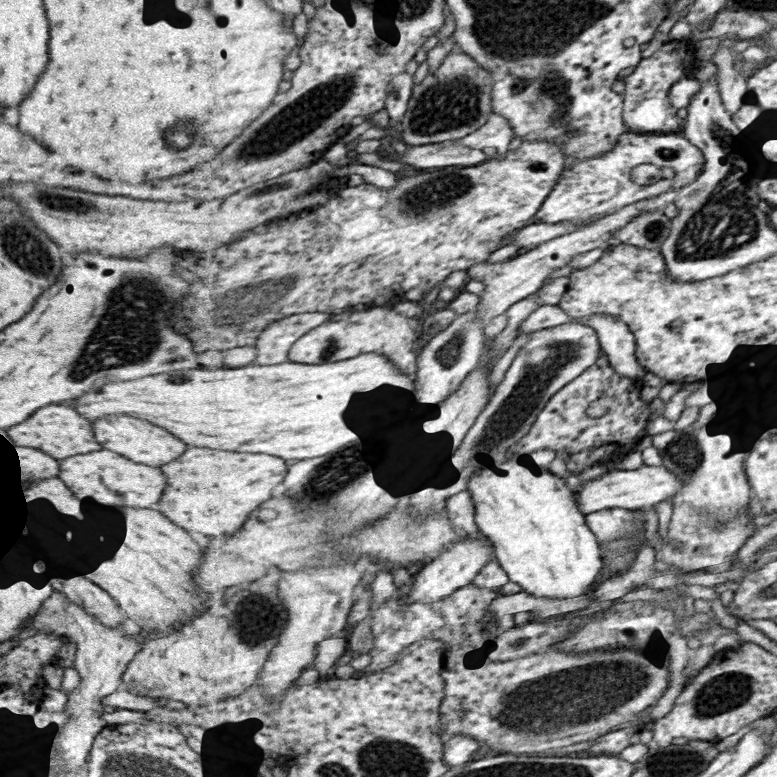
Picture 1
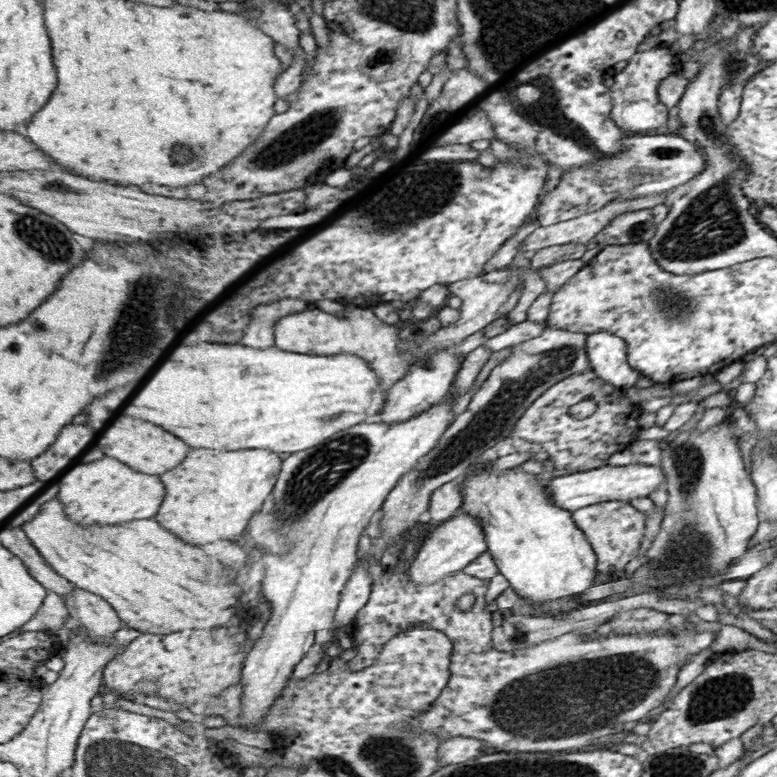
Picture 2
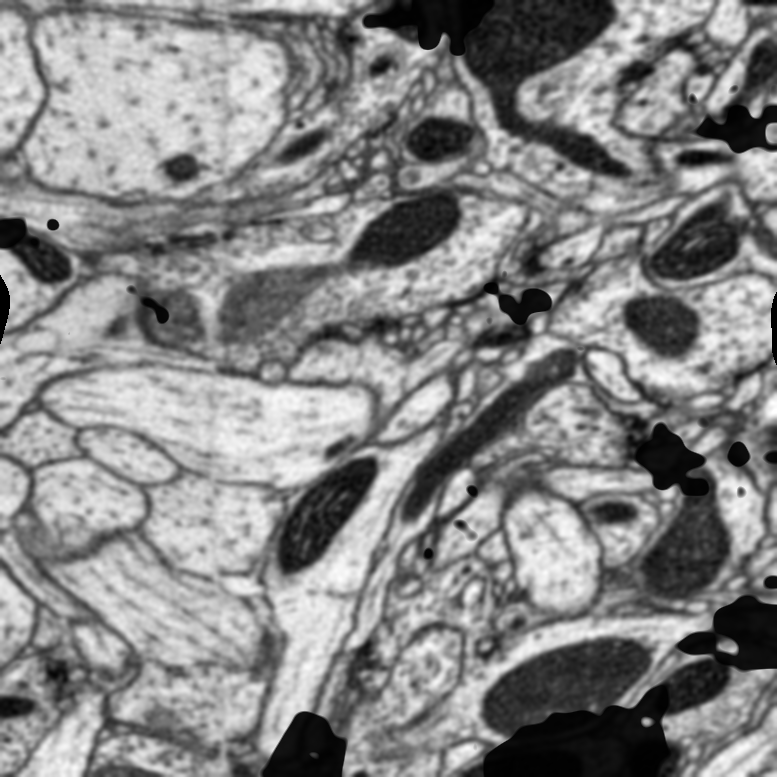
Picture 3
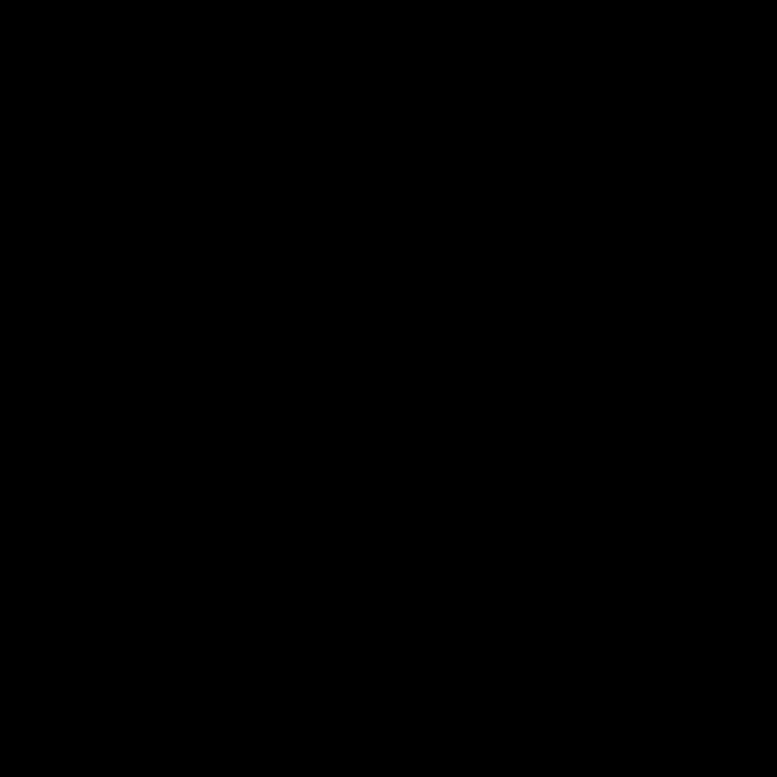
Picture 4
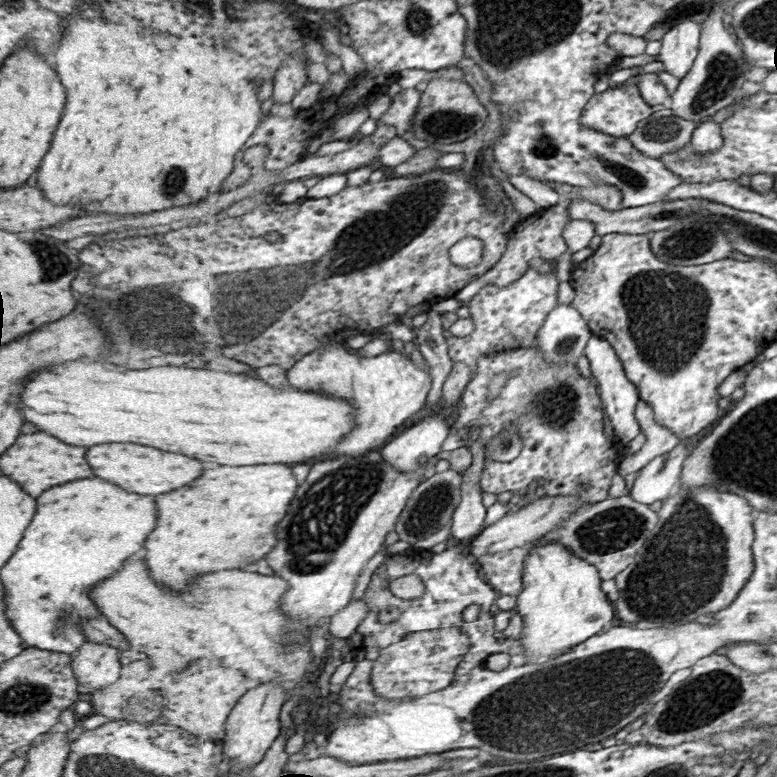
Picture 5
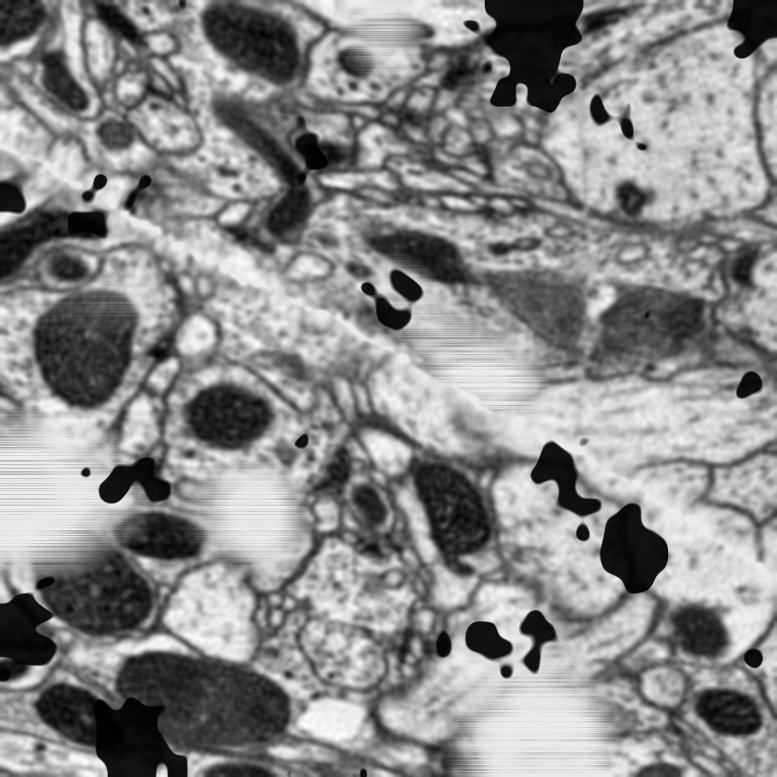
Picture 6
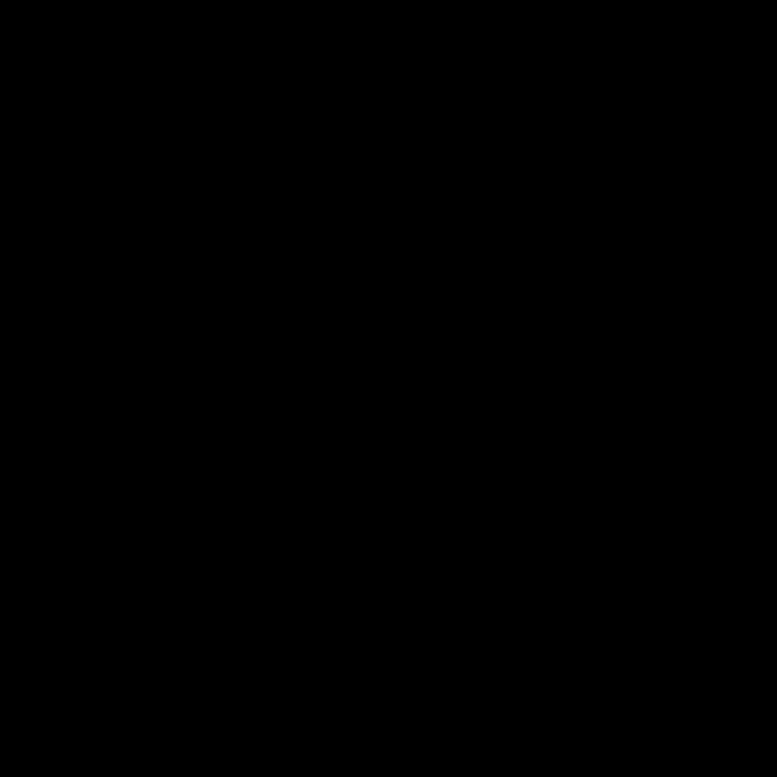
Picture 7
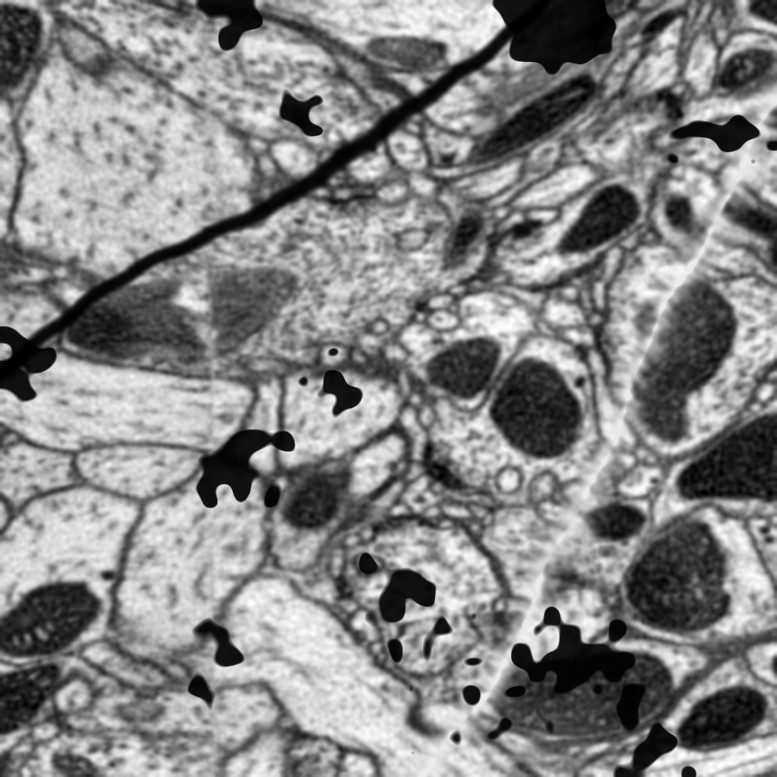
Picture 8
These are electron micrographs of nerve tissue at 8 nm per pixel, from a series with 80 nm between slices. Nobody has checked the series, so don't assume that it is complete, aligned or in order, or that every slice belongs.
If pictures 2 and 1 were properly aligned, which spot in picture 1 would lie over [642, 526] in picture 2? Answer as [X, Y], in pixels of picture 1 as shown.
[645, 532]

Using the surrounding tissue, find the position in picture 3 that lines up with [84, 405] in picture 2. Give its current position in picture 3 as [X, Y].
[54, 388]

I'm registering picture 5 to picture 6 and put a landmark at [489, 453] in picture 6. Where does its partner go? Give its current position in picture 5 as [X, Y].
[299, 458]

